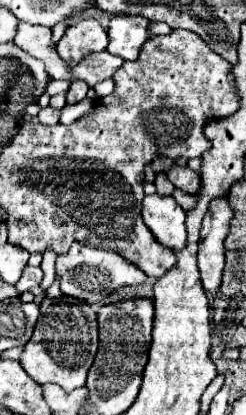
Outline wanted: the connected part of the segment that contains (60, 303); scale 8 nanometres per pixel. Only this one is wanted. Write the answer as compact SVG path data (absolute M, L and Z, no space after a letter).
M70 296L44 298L40 302L40 318L36 322L36 330L28 340L28 344L24 346L20 364L26 370L26 374L38 384L52 382L62 386L66 392L72 392L74 388L86 384L86 376L92 366L96 348L98 348L96 306L74 300Z

